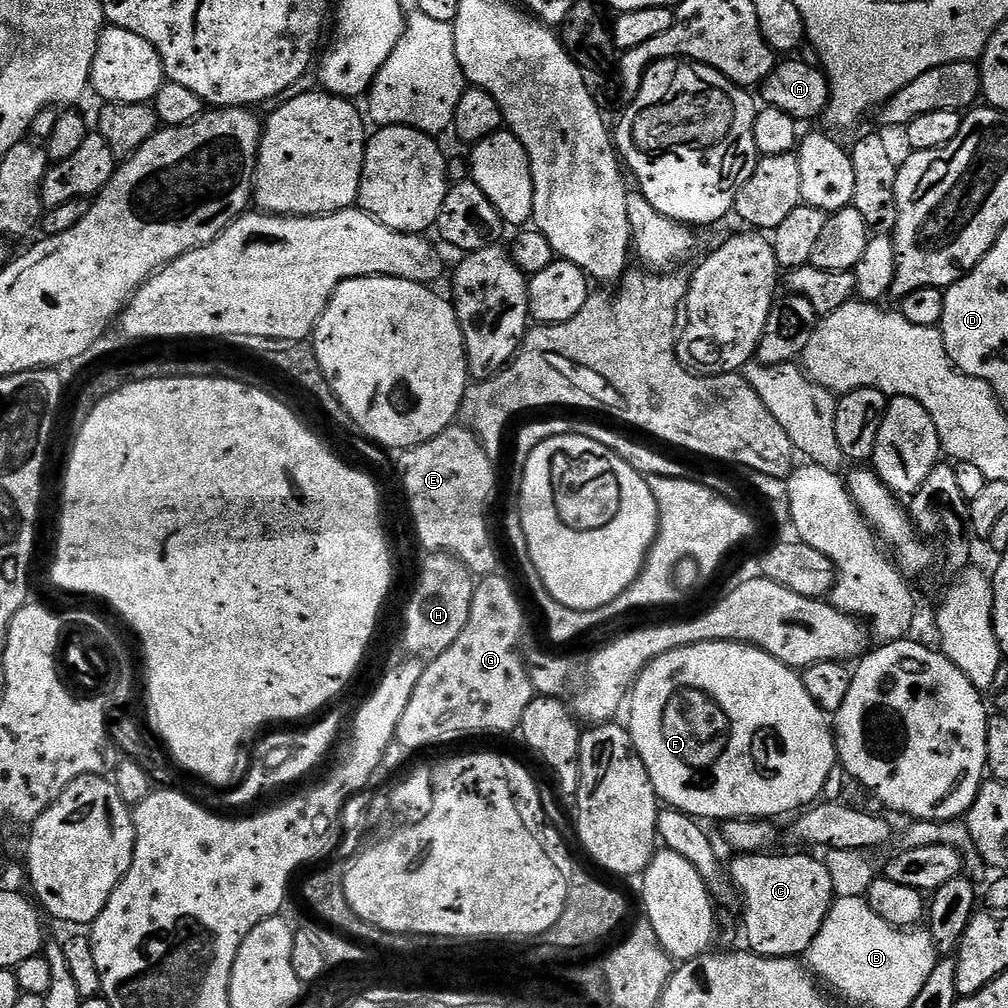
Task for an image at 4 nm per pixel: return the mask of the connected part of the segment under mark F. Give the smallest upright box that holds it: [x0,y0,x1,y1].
[627,640,838,821]

